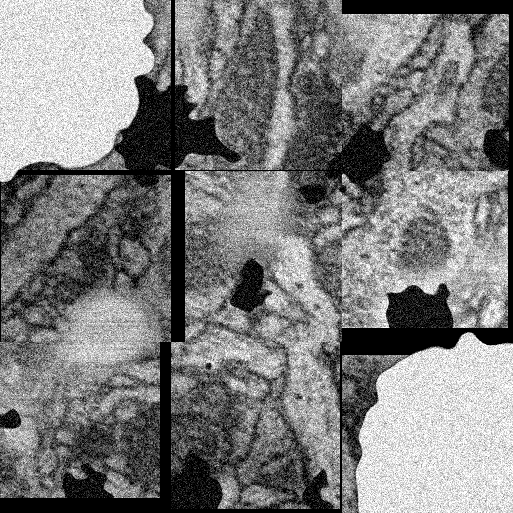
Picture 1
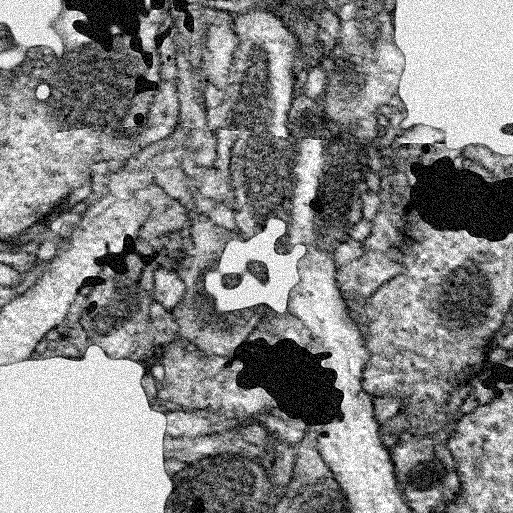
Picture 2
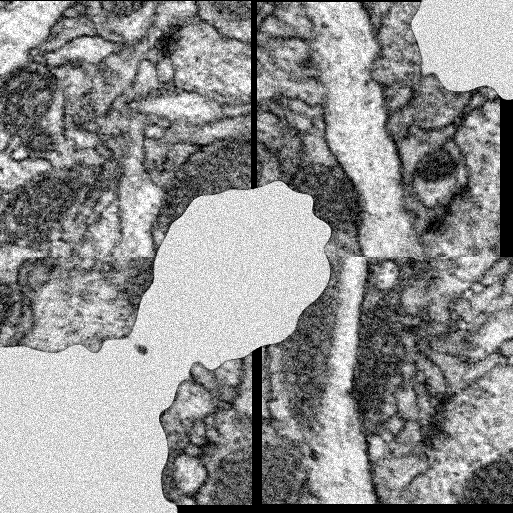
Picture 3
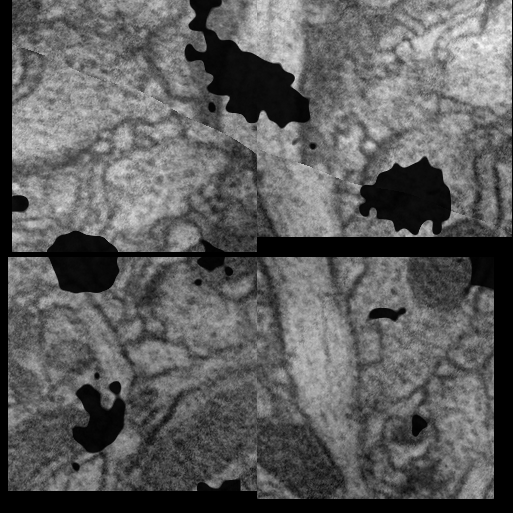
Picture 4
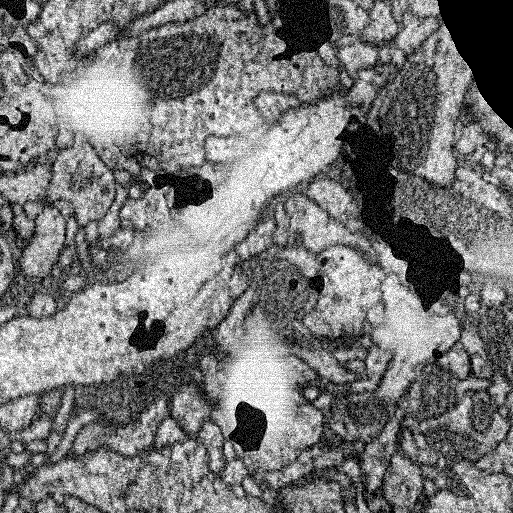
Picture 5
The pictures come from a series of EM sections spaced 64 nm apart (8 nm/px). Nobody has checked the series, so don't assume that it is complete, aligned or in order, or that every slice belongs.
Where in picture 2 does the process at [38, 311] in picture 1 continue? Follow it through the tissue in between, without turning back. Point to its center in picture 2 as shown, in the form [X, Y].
[62, 347]

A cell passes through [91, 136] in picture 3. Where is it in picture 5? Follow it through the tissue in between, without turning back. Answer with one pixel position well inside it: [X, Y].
[480, 368]

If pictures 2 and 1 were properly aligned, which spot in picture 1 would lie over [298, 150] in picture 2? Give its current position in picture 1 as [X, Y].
[266, 114]

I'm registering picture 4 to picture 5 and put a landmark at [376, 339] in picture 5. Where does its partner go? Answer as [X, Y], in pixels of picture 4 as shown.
[134, 319]

